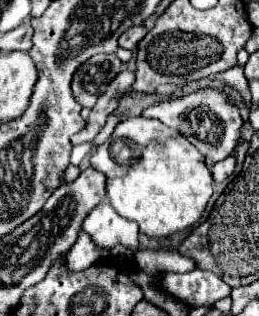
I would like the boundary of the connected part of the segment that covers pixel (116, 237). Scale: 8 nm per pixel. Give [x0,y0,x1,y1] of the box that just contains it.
[83,202,139,250]

